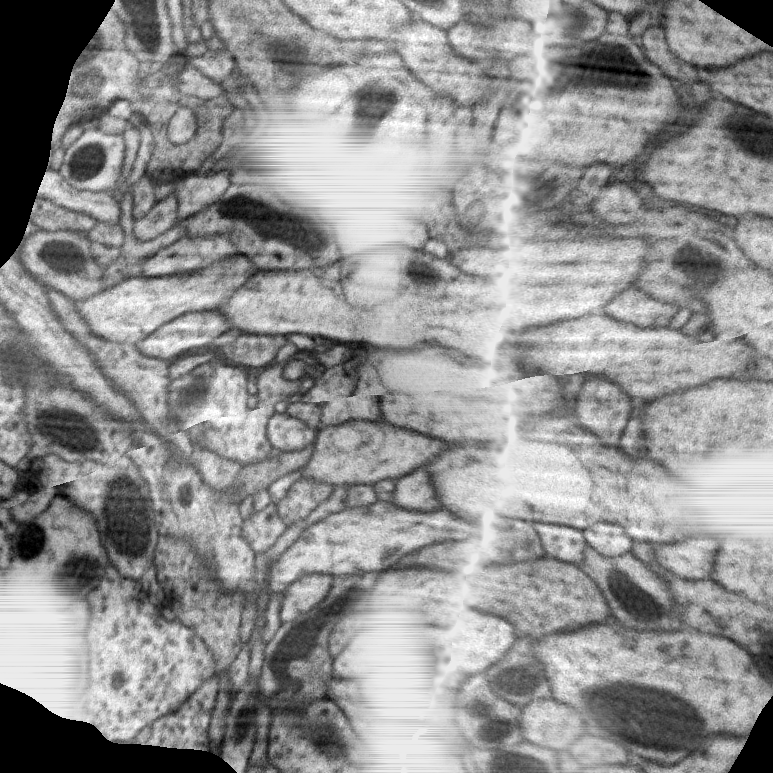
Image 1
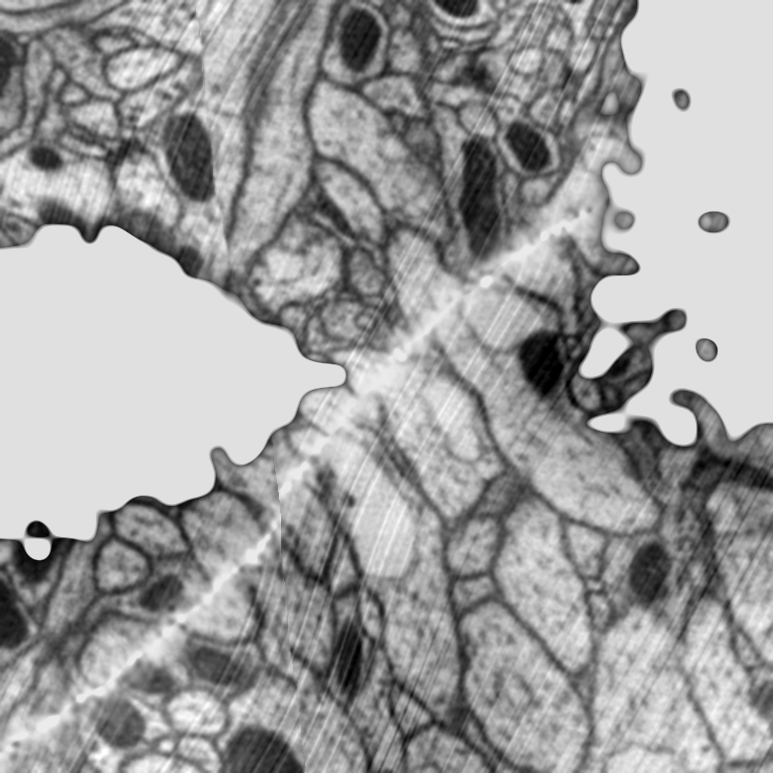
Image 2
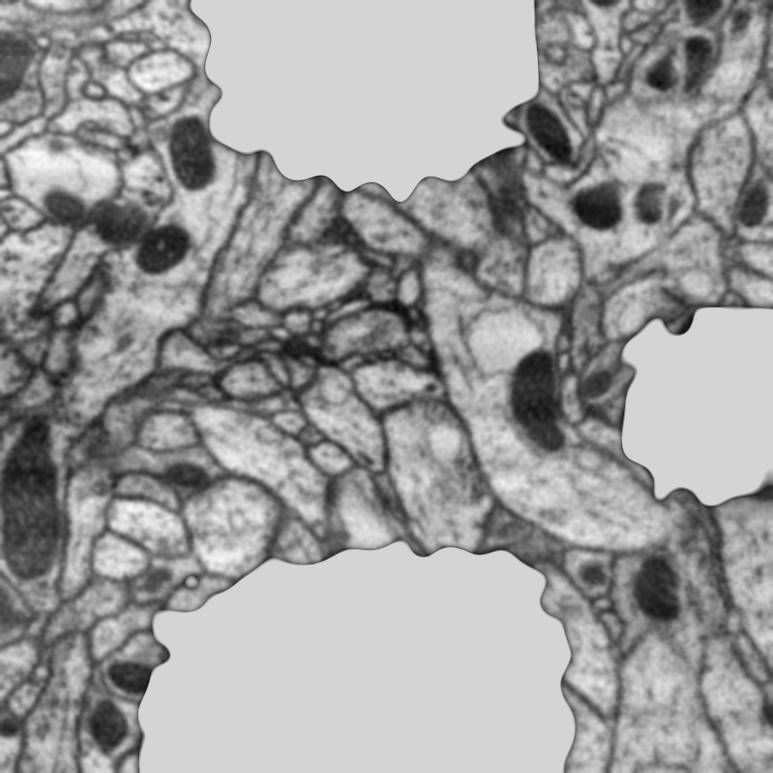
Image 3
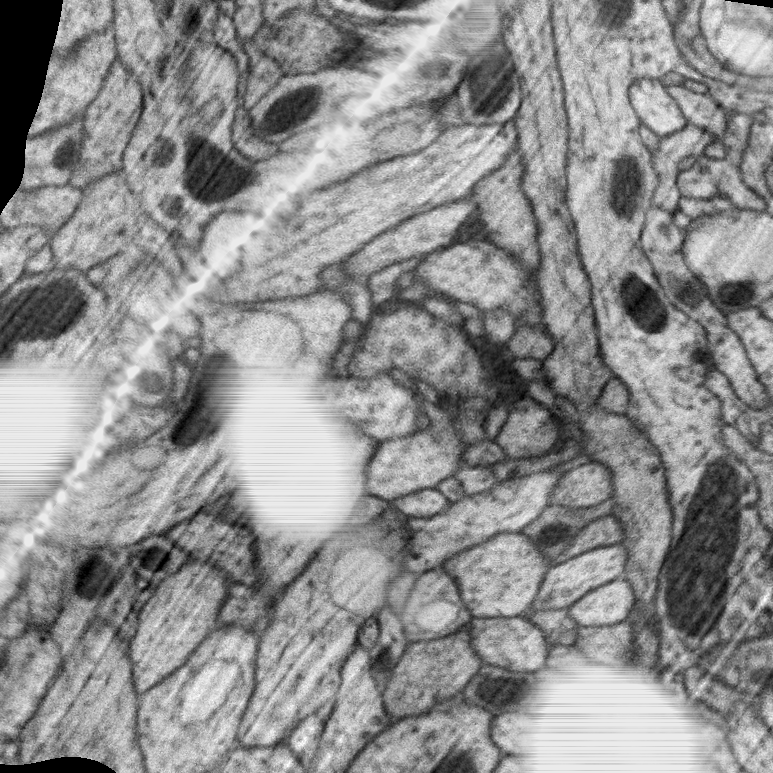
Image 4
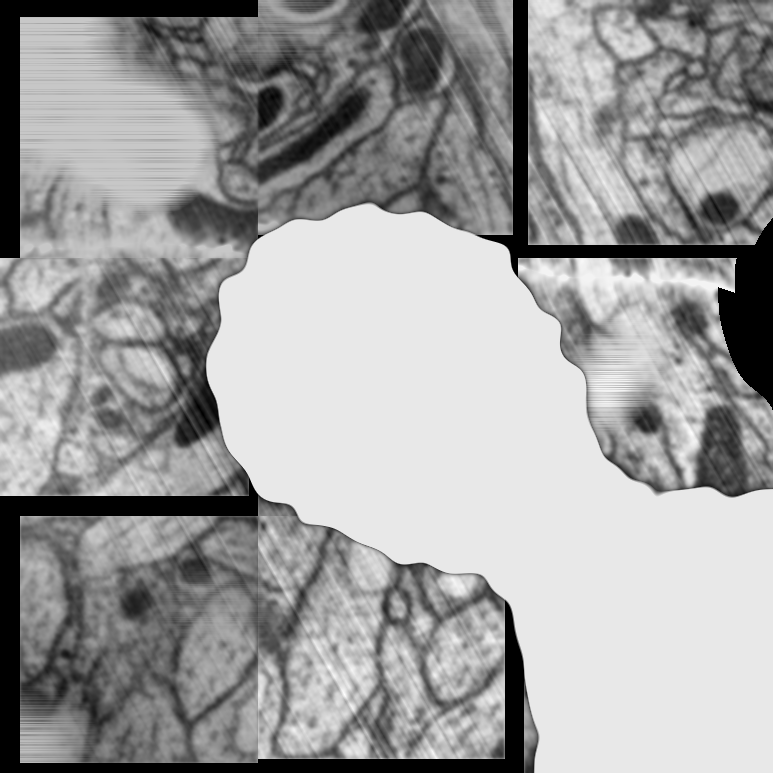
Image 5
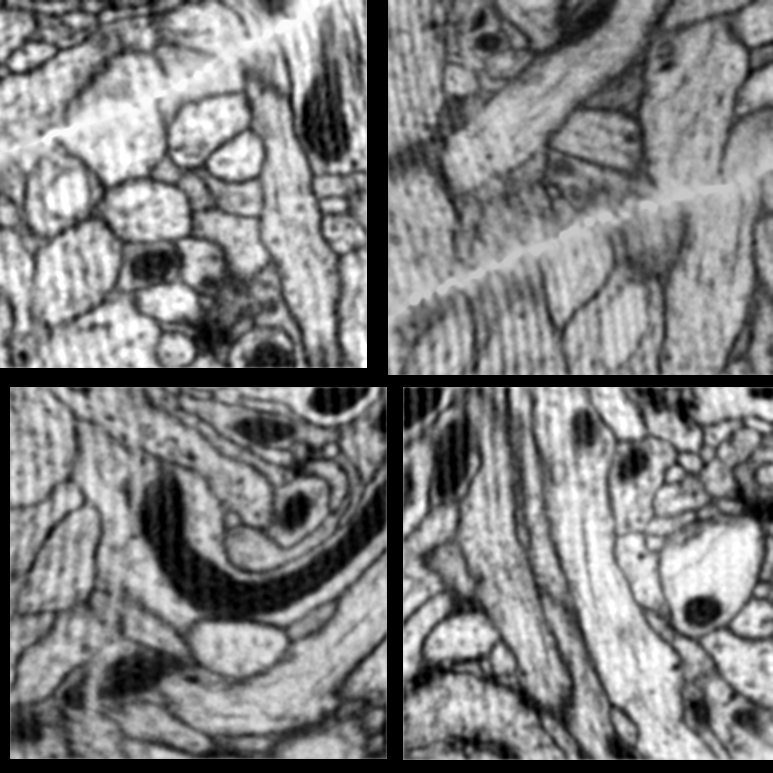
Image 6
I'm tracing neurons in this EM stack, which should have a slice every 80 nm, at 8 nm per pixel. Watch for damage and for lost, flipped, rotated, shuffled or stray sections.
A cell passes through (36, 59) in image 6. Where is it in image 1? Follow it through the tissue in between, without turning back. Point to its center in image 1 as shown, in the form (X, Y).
(415, 494)

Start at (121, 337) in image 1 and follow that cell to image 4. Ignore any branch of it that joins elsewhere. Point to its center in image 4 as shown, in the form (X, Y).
(286, 263)

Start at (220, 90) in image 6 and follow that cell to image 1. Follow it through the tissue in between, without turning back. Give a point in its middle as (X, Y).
(345, 629)

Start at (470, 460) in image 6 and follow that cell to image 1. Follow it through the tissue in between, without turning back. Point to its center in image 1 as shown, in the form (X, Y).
(62, 262)

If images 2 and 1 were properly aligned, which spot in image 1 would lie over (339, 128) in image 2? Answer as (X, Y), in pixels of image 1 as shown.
(136, 316)

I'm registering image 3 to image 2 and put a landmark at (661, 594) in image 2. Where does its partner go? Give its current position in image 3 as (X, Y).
(671, 606)

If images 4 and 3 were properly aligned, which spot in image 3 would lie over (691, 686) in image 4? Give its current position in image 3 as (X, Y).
(23, 623)

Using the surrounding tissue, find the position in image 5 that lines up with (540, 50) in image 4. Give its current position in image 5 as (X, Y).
(468, 3)

